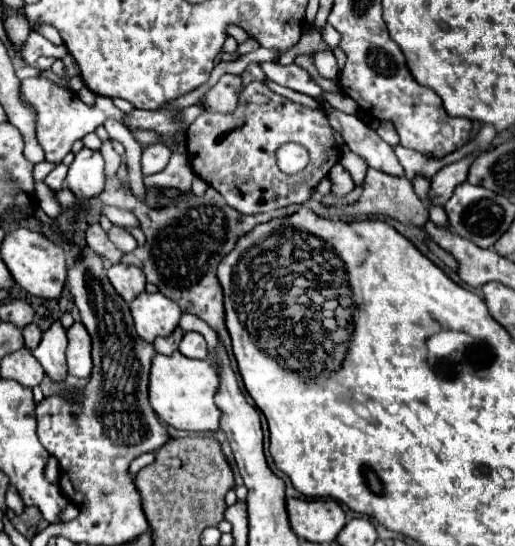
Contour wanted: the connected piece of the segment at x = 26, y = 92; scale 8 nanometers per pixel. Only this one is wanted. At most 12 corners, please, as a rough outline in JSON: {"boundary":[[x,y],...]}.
{"boundary":[[24,79],[46,161],[126,115],[102,95],[94,105],[50,79]]}

